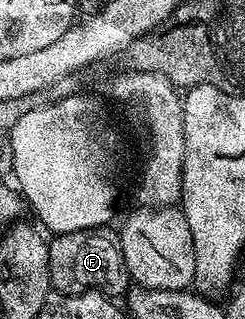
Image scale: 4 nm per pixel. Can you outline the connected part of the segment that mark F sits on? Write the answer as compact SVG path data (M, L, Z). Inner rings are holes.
M113 227L89 228L83 232L64 232L49 241L48 274L50 286L63 296L79 296L81 292L101 292L111 298L125 297L132 281L126 269L122 241Z

